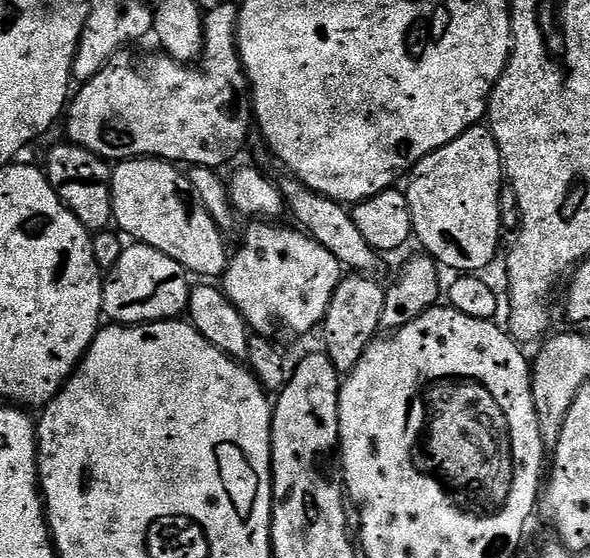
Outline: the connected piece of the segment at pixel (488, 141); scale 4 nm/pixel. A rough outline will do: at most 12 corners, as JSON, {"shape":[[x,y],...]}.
{"shape":[[485,125],[405,179],[413,237],[482,272],[502,238],[502,153]]}

